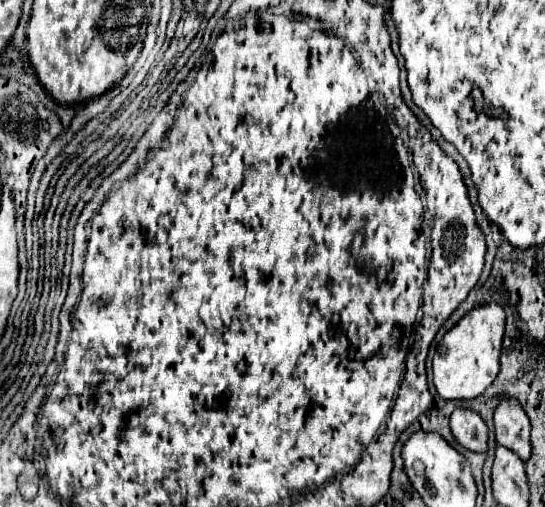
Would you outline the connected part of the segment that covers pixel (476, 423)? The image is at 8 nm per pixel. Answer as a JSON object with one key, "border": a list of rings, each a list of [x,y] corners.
{"border":[[[456,408],[450,416],[450,430],[454,438],[472,452],[486,452],[488,442],[488,428],[484,420],[468,410],[468,408]]]}

